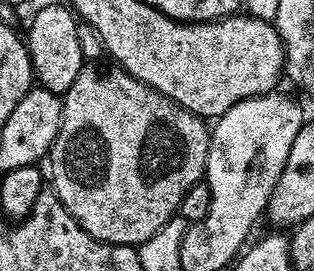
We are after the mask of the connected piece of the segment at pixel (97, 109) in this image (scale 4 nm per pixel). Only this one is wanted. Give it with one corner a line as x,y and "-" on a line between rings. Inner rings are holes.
113,63
102,64
83,64
80,75
76,75
76,83
72,83
72,87
64,94
60,131
48,154
48,162
50,161
48,177
49,180
50,177
54,180
52,188
54,194
60,199
60,203
64,203
72,219
76,219
76,223
80,223
80,227
84,227
88,235
109,245
137,247
143,245
148,239
152,239
152,235
156,235
156,231
160,231
164,223
168,223
176,216
180,199
188,195
188,187
203,180
211,130
203,118
180,107
172,99
168,99
166,103
166,96
163,93
148,87
140,79
128,75
128,71
124,71
-
100,133
108,141
106,151
110,159
106,165
106,175
94,173
96,169
94,161
100,161

